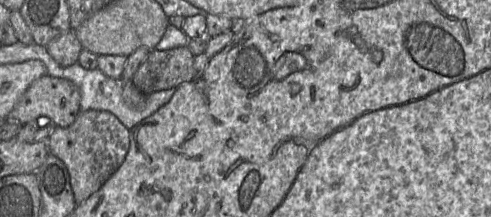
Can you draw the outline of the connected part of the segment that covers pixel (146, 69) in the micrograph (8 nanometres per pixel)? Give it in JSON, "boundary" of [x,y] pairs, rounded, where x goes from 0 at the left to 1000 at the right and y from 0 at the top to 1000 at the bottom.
{"boundary":[[[381,212],[312,226],[283,300],[269,378],[297,442],[358,406],[397,359],[395,263]]]}

